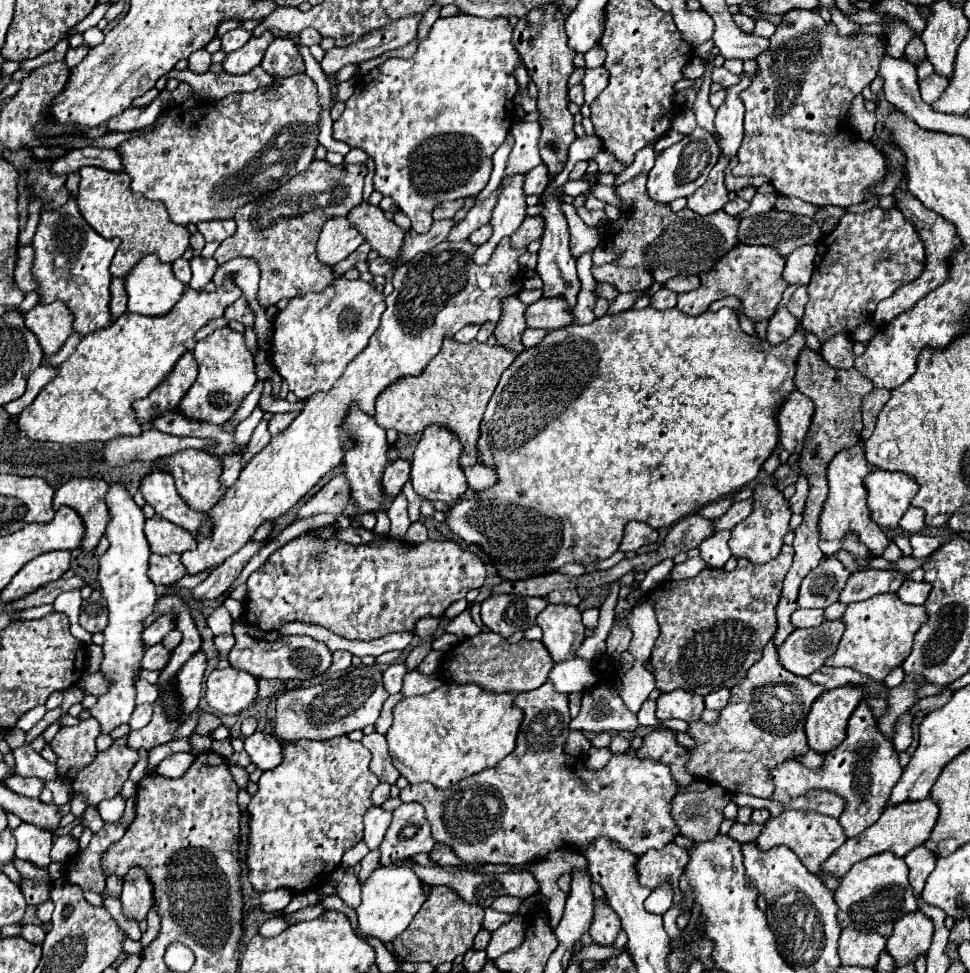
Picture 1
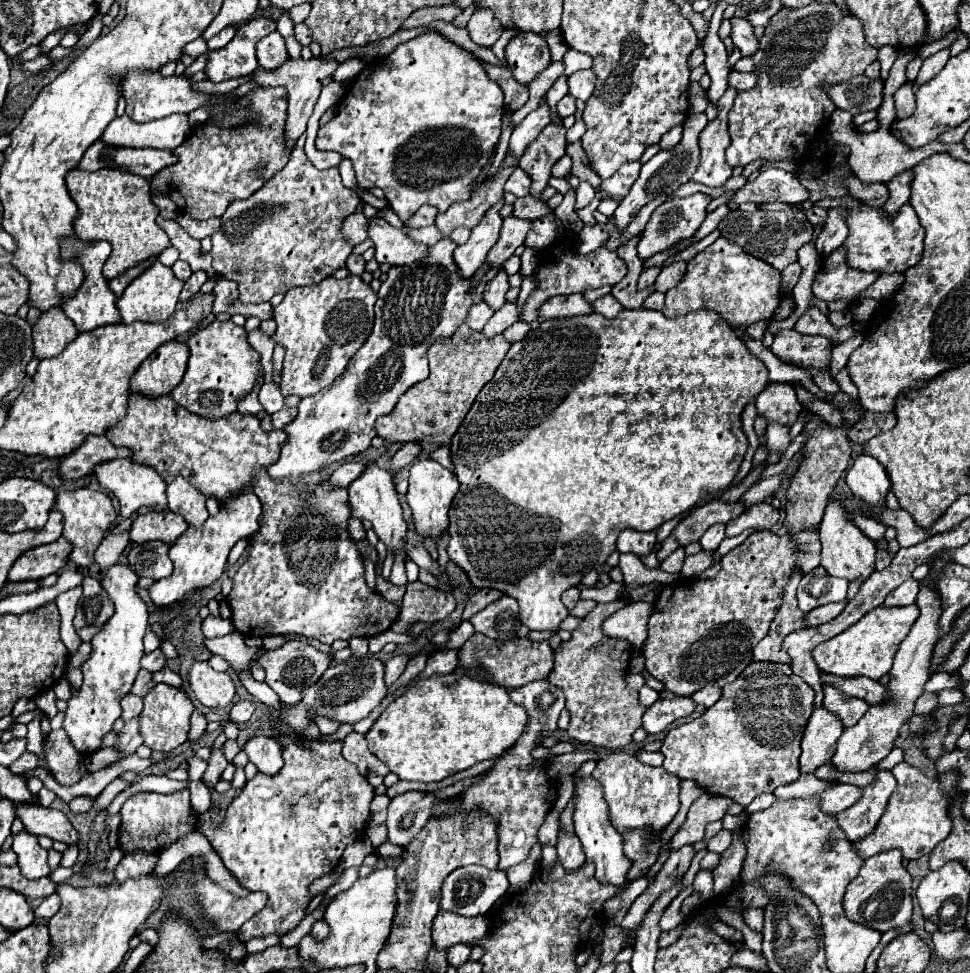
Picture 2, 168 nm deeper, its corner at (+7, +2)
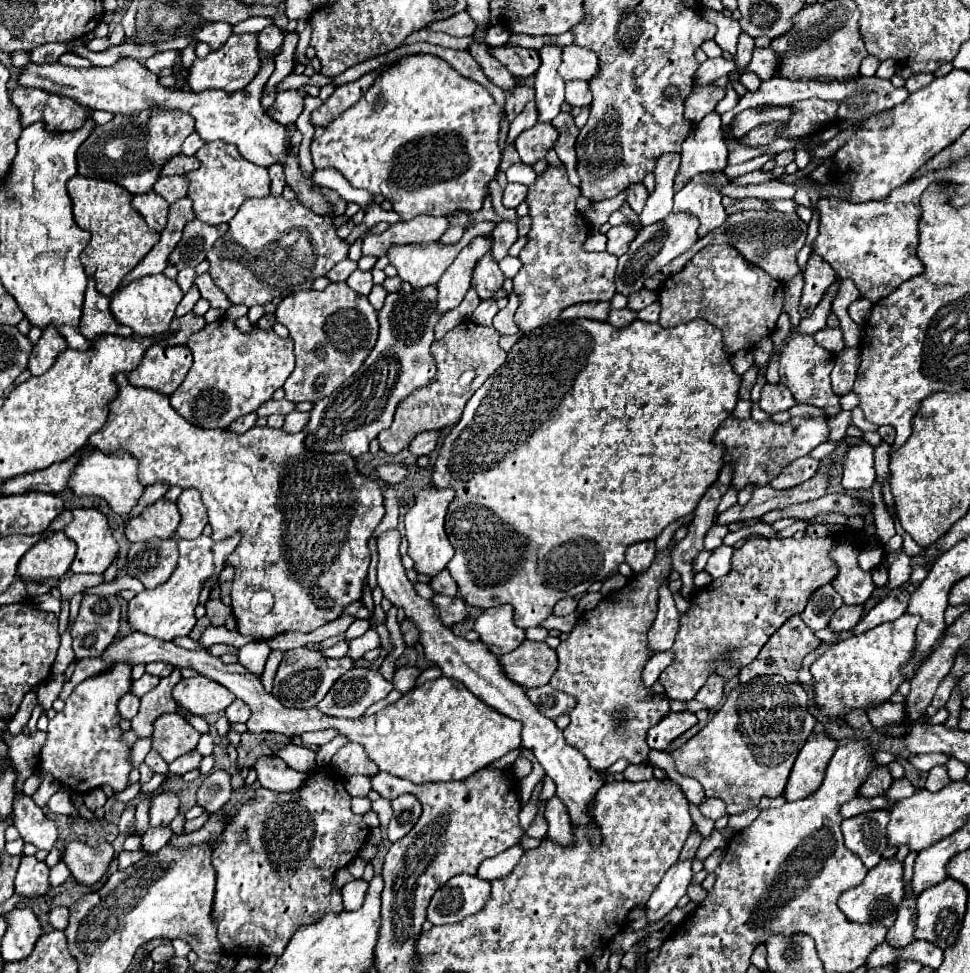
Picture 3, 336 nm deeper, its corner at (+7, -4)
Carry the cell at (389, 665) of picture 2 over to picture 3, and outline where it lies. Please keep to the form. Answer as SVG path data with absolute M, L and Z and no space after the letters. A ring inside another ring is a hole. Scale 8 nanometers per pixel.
M411 666L395 670L395 676L393 676L395 690L399 690L401 694L411 692L415 688L415 680L419 678L419 674L421 674L421 670L419 668L411 668Z

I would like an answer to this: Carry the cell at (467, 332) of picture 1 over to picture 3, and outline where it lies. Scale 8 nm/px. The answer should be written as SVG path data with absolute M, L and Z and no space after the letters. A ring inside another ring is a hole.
M481 300L481 304L473 312L473 320L477 324L491 326L491 322L493 322L493 318L495 318L497 312L499 312L499 308L497 308L497 302L495 300Z

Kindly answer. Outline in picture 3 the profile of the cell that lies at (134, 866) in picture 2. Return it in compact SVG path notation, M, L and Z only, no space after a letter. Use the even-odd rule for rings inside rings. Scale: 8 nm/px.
M137 850L137 852L121 852L121 854L117 856L117 860L119 860L119 868L131 866L131 862L137 862L137 860L141 860L143 856L147 856L147 854L141 852L141 850Z

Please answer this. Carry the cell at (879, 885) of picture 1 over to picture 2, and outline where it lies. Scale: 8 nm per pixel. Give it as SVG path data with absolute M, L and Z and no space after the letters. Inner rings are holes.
M885 850L875 856L869 856L857 878L847 884L843 896L843 910L851 922L869 926L879 932L907 926L911 922L911 876L903 868L901 850Z

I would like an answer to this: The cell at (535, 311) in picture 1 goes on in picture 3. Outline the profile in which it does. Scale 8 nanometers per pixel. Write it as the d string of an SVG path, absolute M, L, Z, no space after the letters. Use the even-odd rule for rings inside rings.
M585 302L577 306L569 306L567 310L561 312L563 320L573 320L573 318L589 318L589 320L599 320L605 322L609 316L611 304L609 302Z

